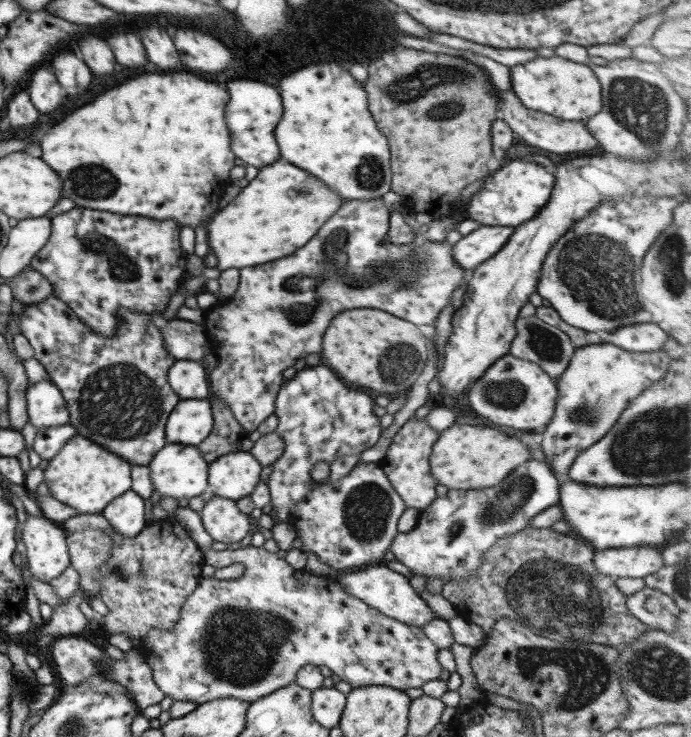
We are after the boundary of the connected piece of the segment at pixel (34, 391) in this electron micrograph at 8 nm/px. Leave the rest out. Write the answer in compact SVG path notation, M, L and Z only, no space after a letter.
M51 380L28 383L25 391L26 415L36 432L40 428L68 424L68 410L60 390Z

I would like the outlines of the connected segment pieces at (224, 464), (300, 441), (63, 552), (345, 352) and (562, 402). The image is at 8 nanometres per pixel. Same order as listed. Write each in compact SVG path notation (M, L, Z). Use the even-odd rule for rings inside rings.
M247 451L228 452L208 463L207 486L215 496L237 501L251 495L262 466Z
M307 366L297 371L292 378L284 380L277 391L274 400L274 414L276 416L276 429L284 447L283 452L270 464L271 472L267 480L270 503L275 511L275 523L286 522L289 524L289 515L297 502L307 495L307 489L314 483L310 478L310 470L316 462L326 462L328 465L338 456L346 454L359 454L373 445L380 437L379 417L373 413L374 400L367 394L353 392L345 384L341 384L331 370L325 366Z
M27 516L18 527L18 538L25 546L27 568L32 578L51 582L70 564L65 530L43 517Z
M359 308L341 312L329 322L321 342L321 356L325 364L349 384L385 393L399 392L409 389L430 357L429 340L417 326L405 320L389 316L387 312Z
M607 341L576 347L565 370L556 379L557 396L553 416L546 426L538 431L538 435L542 438L541 450L549 463L550 470L553 470L555 475L565 476L573 459L609 432L619 414L630 404L630 400L665 376L671 361L672 358L669 358L663 349L635 352L619 348Z

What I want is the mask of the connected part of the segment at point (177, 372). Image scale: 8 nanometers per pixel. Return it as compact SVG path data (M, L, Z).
M175 360L166 379L180 399L208 399L211 396L207 369L199 361Z

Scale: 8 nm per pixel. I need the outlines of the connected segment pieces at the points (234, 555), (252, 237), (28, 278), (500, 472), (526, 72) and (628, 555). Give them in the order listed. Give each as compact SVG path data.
M251 545L245 548L237 548L237 550L226 549L220 552L210 549L204 552L202 557L204 558L204 564L209 564L215 569L229 566L234 562L241 562L245 567L245 571L241 572L241 576L237 576L236 579L201 578L195 590L186 597L184 604L181 605L181 611L179 611L179 617L175 625L171 628L150 628L146 632L146 636L140 640L136 650L141 653L141 656L151 667L153 682L165 697L169 697L174 701L191 701L197 704L221 698L235 698L251 703L282 686L293 683L298 668L301 668L304 664L327 666L333 674L339 676L341 681L348 682L352 687L381 685L403 691L408 688L420 688L425 682L438 679L442 669L437 660L438 648L424 635L421 627L412 627L381 615L356 596L351 596L346 590L343 590L340 581L335 576L315 576L307 570L291 568L285 562L285 559L277 557L277 554L267 552L262 547L254 548Z
M285 159L258 169L255 178L211 220L207 220L208 252L217 256L217 270L243 268L277 260L301 248L319 226L336 213L343 200L321 180L293 168Z
M33 269L21 271L19 275L7 279L7 284L11 287L13 299L30 305L49 295L53 294L52 286L44 276Z
M454 422L433 443L428 463L430 475L448 491L469 491L471 488L476 491L485 486L496 487L497 482L501 482L513 468L517 468L530 457L533 456L529 455L525 444L521 444L513 436L507 436L493 428Z
M535 58L517 66L509 68L511 76L511 90L521 100L521 104L529 110L539 110L561 120L583 120L599 112L601 108L601 94L599 82L593 72L583 66L563 58Z
M658 547L609 548L593 552L594 567L611 579L643 578L664 564Z

